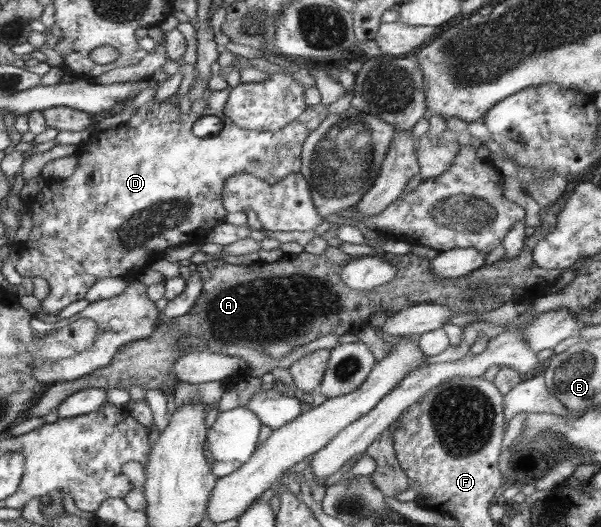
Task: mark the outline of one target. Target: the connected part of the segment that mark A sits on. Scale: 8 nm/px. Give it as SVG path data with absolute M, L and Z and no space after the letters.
M549 205L547 207L542 207L539 211L540 216L540 226L536 228L536 232L533 233L531 236L526 236L525 238L525 246L524 250L519 254L519 256L516 256L516 258L513 259L507 259L506 256L504 256L501 260L499 260L495 264L491 264L490 266L483 266L481 269L475 270L475 273L466 274L466 276L463 276L462 278L459 278L458 280L455 279L443 279L439 278L437 274L433 274L430 272L430 262L425 258L420 258L420 256L415 256L413 254L388 254L385 253L381 255L381 258L383 261L386 261L388 264L391 264L396 271L396 276L393 278L392 282L387 282L386 284L383 284L382 286L379 286L378 288L373 288L372 290L355 290L353 288L350 288L347 286L347 284L343 283L343 280L340 278L340 273L343 271L343 268L349 264L353 258L357 258L357 256L349 256L349 254L345 254L343 250L341 250L340 246L329 246L327 245L325 248L325 251L323 254L308 254L307 252L303 252L301 254L294 254L285 252L285 254L282 256L281 259L277 260L277 262L271 262L271 264L257 261L250 266L237 266L237 264L228 264L223 259L220 259L218 257L214 258L211 257L211 260L198 263L196 265L193 265L192 269L196 271L200 275L200 280L202 281L202 292L200 293L200 296L197 298L197 301L195 304L193 304L193 307L190 309L190 312L187 312L187 314L179 316L178 318L162 318L161 322L159 323L158 328L147 338L146 340L139 340L138 342L133 342L130 344L127 344L125 346L122 346L116 353L115 356L113 356L113 360L111 360L111 364L107 365L106 367L103 366L103 368L99 368L95 370L95 372L91 372L88 376L81 376L79 380L69 381L69 382L57 382L53 383L52 386L47 390L43 396L39 398L39 401L37 404L33 405L33 408L29 408L27 414L24 414L23 418L27 417L42 417L43 415L47 415L49 413L53 413L54 410L56 410L60 405L61 402L65 401L65 398L68 398L69 396L72 396L73 394L76 394L78 391L88 389L88 388L99 388L102 390L113 390L113 389L121 389L121 390L129 390L129 387L132 387L133 385L141 387L143 390L146 389L154 389L154 390L161 390L161 388L167 388L167 382L171 382L171 372L173 368L173 364L176 364L177 360L180 360L181 357L185 356L185 353L189 353L191 351L209 351L213 353L223 353L223 348L226 343L236 343L238 345L242 346L248 346L249 348L253 348L253 350L263 350L267 345L269 344L277 344L278 342L282 342L282 344L290 344L290 345L306 345L310 342L312 342L315 339L319 339L320 337L324 337L328 334L335 334L335 335L343 335L347 333L352 332L358 332L358 330L363 327L363 325L367 325L370 323L370 316L373 316L375 312L394 312L397 313L403 309L405 309L408 306L411 305L417 305L417 304L437 304L439 306L447 306L448 308L452 309L452 312L456 312L456 314L462 314L463 312L469 313L471 312L471 306L476 307L478 310L495 310L503 305L505 305L506 302L513 301L514 299L522 299L525 300L526 298L536 297L538 296L538 285L541 284L541 286L547 286L547 284L551 284L552 282L556 283L556 279L561 276L561 270L545 270L545 268L540 268L539 266L535 265L535 262L532 258L533 253L533 247L539 242L545 235L552 230L552 226L556 223L557 213L559 213L559 210L561 210L562 205Z

